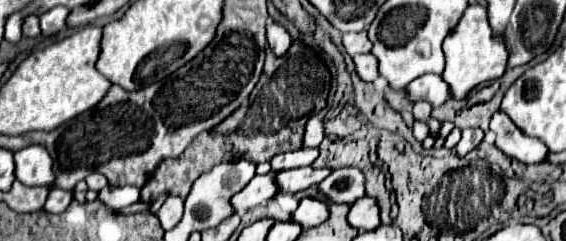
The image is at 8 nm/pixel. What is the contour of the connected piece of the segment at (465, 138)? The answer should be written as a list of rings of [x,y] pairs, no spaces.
[[[464,129],[464,131],[462,131],[462,139],[458,141],[454,153],[456,153],[458,157],[464,157],[468,151],[472,151],[474,147],[480,145],[482,137],[484,137],[482,129]]]

